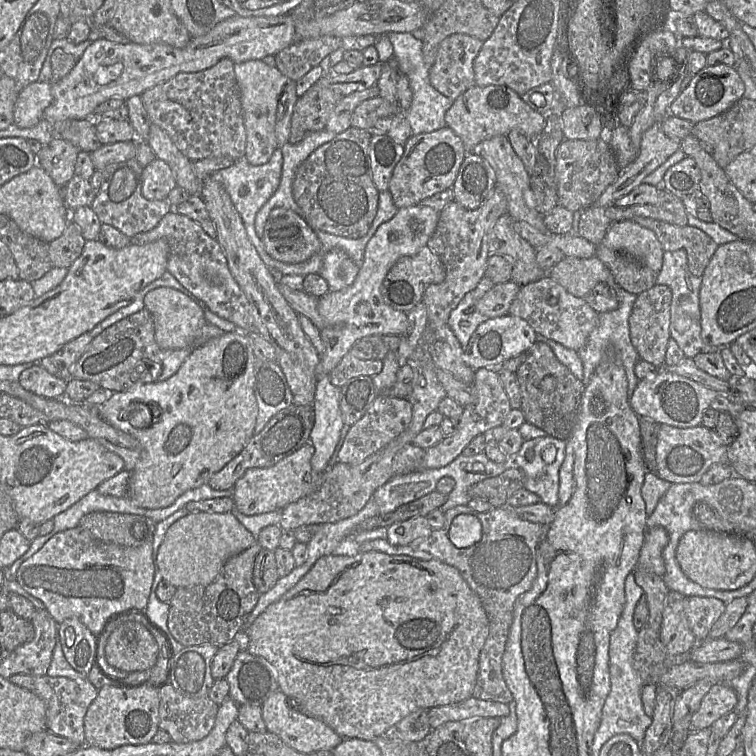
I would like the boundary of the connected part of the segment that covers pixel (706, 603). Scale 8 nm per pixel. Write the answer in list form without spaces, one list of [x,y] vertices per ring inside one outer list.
[[[687,597],[686,618],[696,642],[707,638],[712,625],[724,613],[725,609],[726,604],[714,597]]]

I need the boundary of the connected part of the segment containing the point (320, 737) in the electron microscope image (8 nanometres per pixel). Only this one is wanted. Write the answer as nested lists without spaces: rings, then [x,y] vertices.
[[[279,689],[270,694],[260,707],[267,731],[277,735],[286,745],[298,752],[333,750],[343,739],[323,721],[308,717],[301,713],[301,710],[291,709],[287,697]]]

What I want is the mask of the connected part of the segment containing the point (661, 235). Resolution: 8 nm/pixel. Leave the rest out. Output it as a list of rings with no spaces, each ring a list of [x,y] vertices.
[[[609,206],[605,214],[612,222],[632,220],[642,227],[652,230],[664,251],[683,249],[687,253],[687,264],[692,275],[701,277],[718,244],[701,229],[693,226],[676,226],[664,221],[638,217],[630,207]]]

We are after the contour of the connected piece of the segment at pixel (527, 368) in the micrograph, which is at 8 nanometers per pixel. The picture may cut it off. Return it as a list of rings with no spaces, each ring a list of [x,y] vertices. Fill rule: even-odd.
[[[536,341],[525,354],[525,361],[516,371],[521,395],[520,410],[525,421],[552,437],[567,441],[577,422],[585,386],[557,359],[551,347],[546,343]],[[546,376],[553,376],[557,380],[556,389],[552,393],[546,393],[540,388],[540,383]]]

